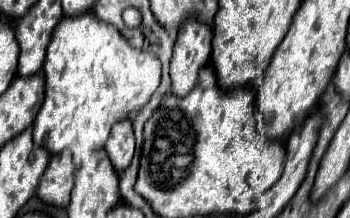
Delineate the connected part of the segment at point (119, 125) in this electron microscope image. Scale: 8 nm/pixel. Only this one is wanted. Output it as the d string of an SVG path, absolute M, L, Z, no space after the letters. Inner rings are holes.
M128 117L114 123L104 147L116 171L124 171L130 165L134 155L134 133L132 133L132 121Z

